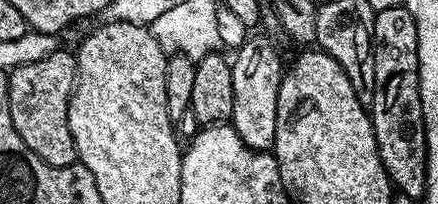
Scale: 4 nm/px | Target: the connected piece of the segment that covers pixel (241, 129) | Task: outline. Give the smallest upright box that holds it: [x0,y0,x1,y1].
[232,36,284,151]

